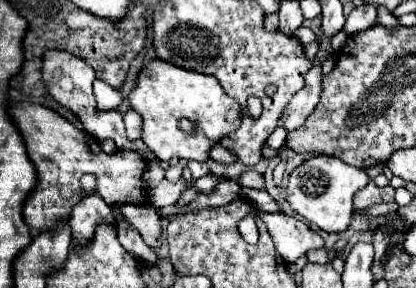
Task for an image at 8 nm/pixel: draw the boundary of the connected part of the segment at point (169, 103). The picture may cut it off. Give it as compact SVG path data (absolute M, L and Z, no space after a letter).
M153 59L139 71L135 87L129 93L129 107L135 109L143 117L141 139L161 161L169 161L173 157L207 161L211 145L217 143L219 137L233 133L241 123L239 103L231 101L231 97L227 97L227 93L223 93L223 87L219 85L219 81L215 77L187 71L177 65L169 65L163 59Z

